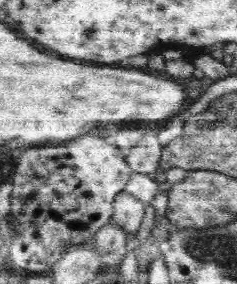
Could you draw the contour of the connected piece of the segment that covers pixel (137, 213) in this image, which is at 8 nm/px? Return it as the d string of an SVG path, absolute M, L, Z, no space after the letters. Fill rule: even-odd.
M122 191L114 198L114 213L106 223L107 228L117 226L127 233L136 234L140 229L142 217L144 217L145 204L133 195Z

